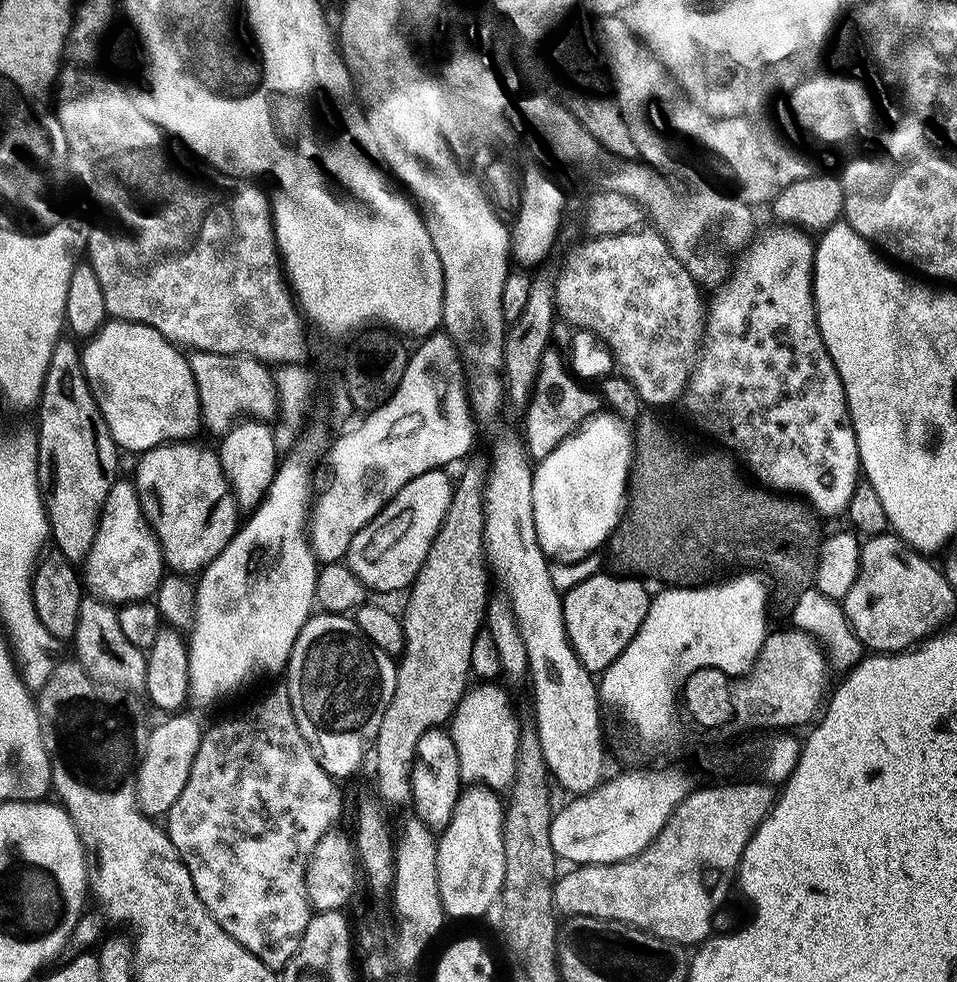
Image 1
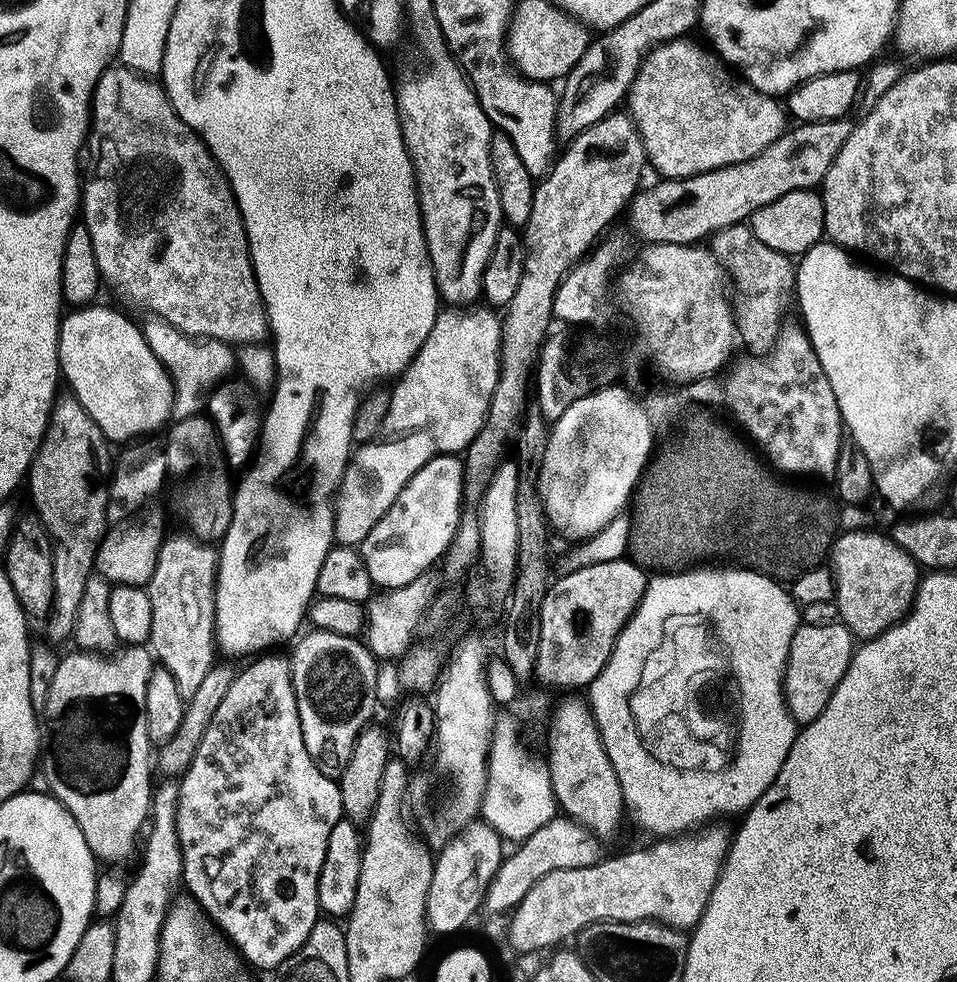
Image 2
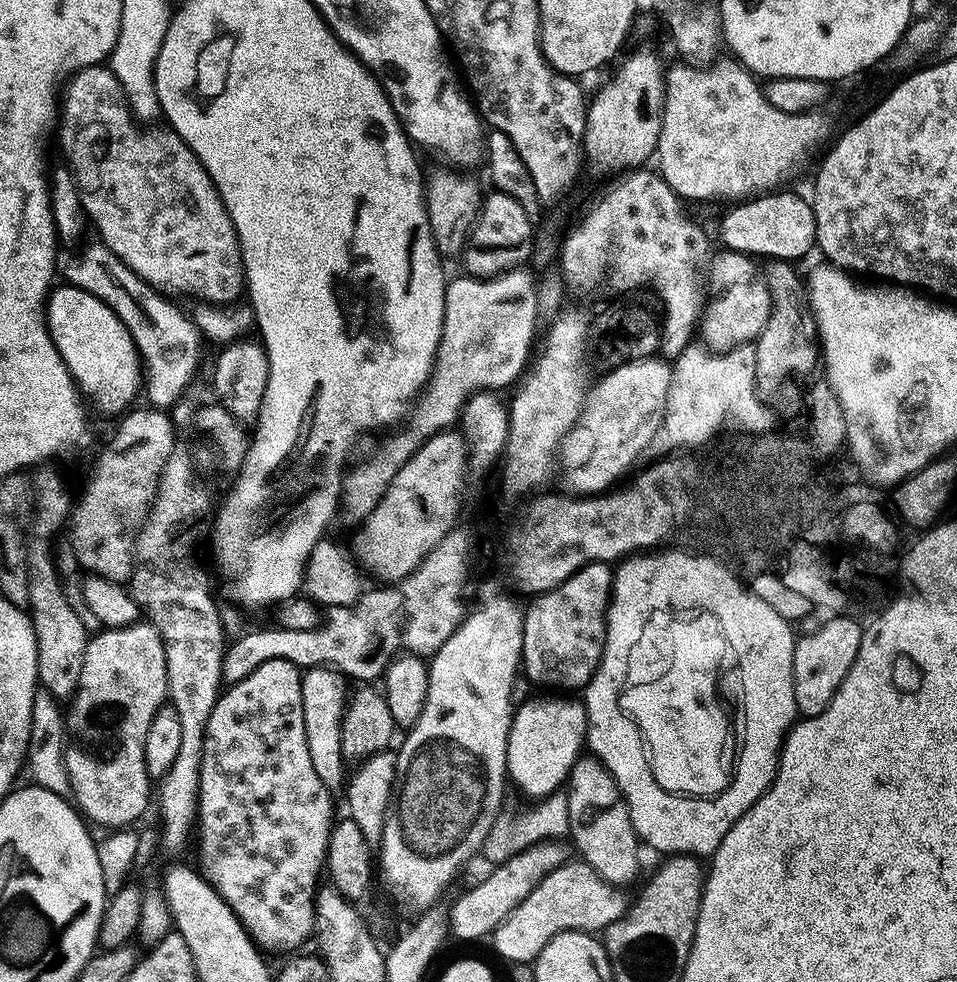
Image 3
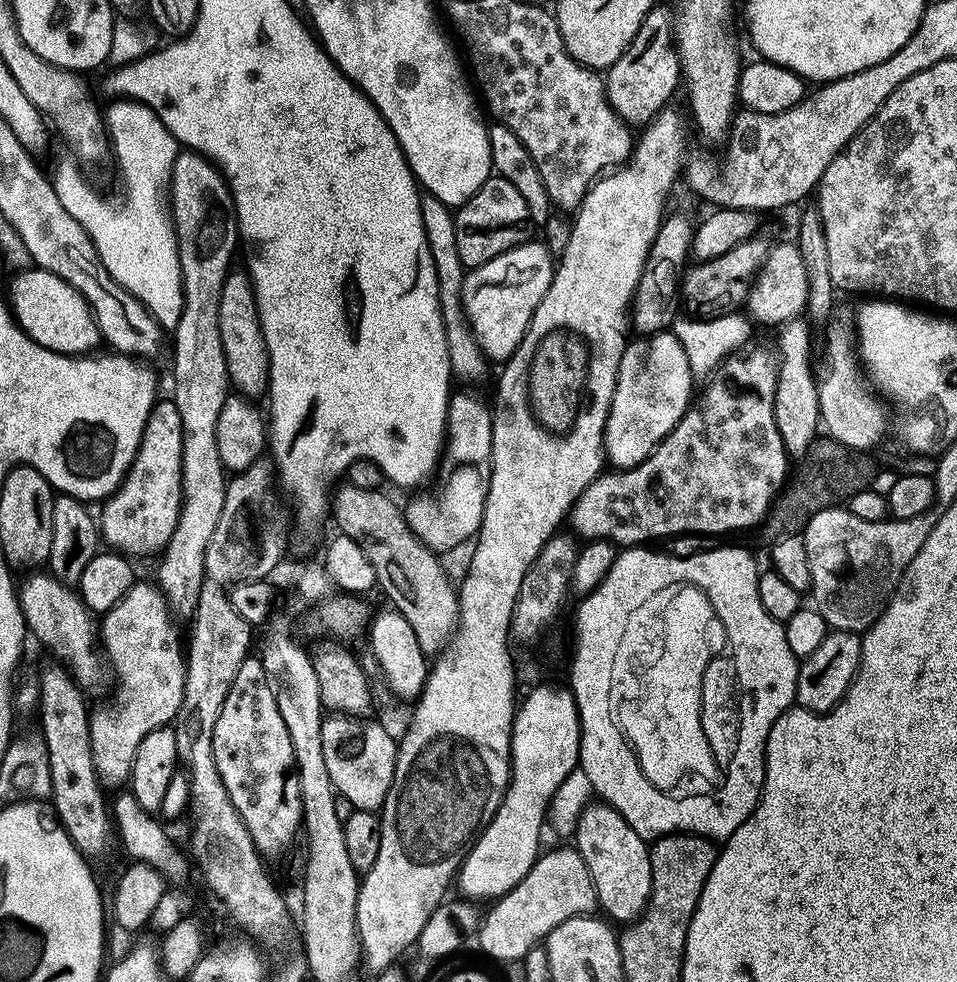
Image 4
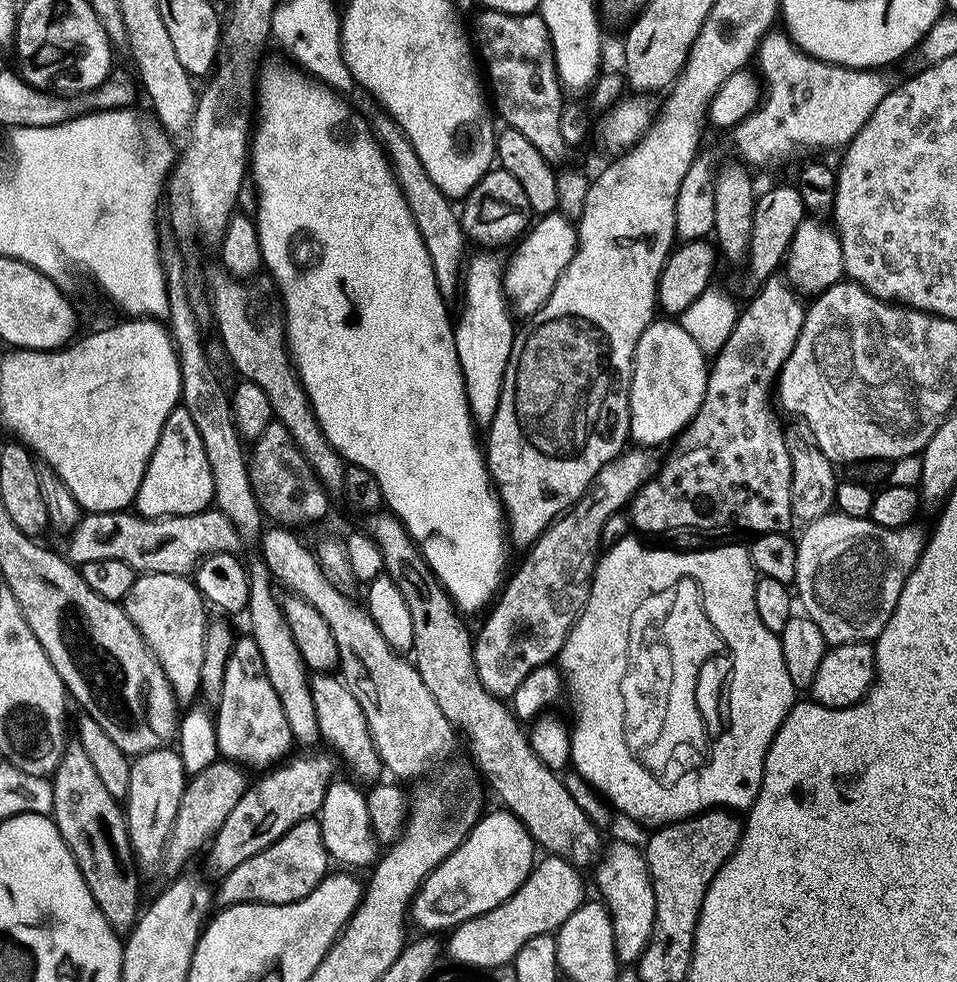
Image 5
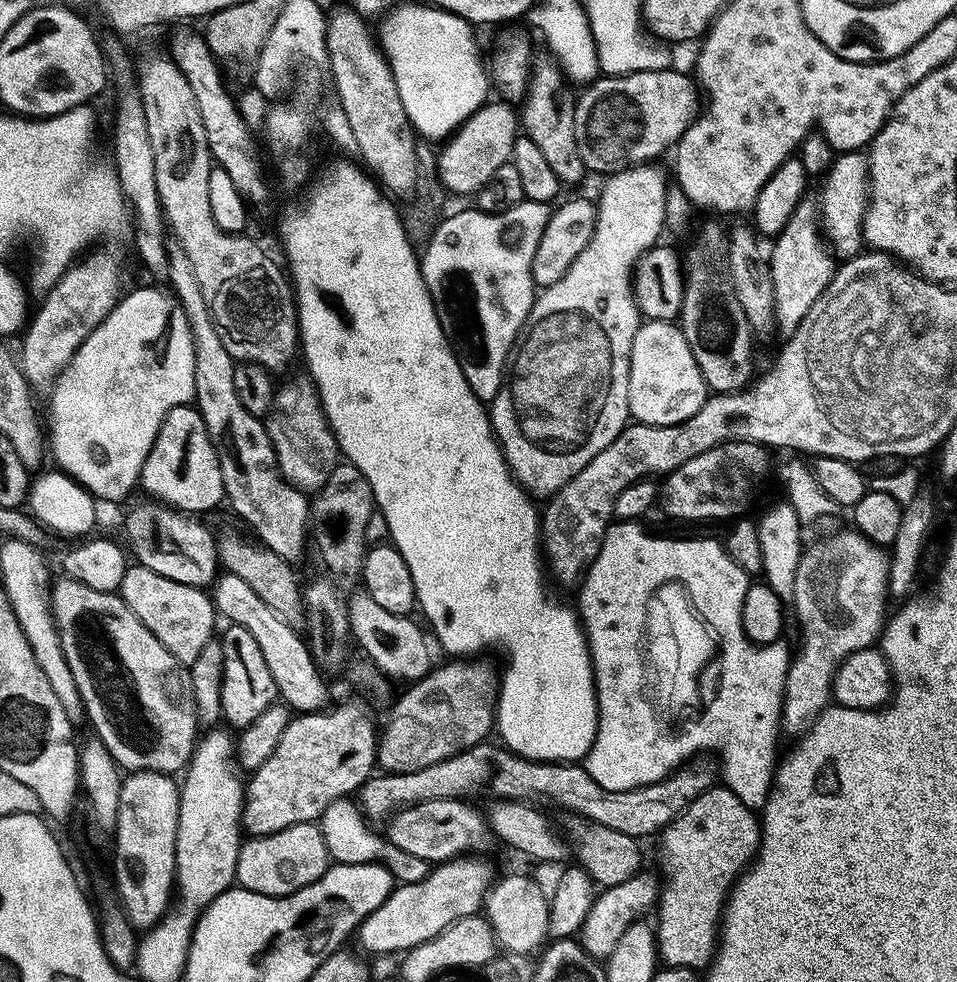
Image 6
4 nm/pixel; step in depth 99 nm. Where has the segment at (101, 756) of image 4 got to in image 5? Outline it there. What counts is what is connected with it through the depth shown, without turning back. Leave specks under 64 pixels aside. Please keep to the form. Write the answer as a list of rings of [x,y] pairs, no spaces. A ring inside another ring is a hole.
[[[166,573],[140,574],[128,587],[128,595],[122,601],[124,612],[140,632],[144,645],[152,650],[164,677],[172,688],[172,694],[181,705],[193,703],[192,698],[200,689],[206,601],[191,579],[183,575]]]

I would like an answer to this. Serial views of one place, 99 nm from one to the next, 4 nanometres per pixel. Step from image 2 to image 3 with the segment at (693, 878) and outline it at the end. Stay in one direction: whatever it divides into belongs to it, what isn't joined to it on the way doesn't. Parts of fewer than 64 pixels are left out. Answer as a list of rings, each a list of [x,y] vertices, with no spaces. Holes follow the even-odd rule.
[[[569,862],[558,866],[556,870],[546,874],[544,878],[532,890],[526,894],[526,898],[519,906],[502,921],[495,930],[496,952],[504,960],[513,960],[516,964],[526,965],[536,959],[539,951],[556,934],[562,931],[582,931],[588,933],[599,933],[606,926],[610,926],[615,920],[625,915],[630,908],[629,897],[624,897],[619,887],[601,878],[590,865],[583,862]]]

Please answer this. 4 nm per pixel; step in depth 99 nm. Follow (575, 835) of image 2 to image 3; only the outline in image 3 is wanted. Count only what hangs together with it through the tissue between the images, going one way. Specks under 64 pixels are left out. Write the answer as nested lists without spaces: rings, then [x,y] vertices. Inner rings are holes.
[[[548,839],[543,843],[532,844],[520,853],[514,854],[506,861],[495,865],[485,880],[477,882],[473,888],[468,888],[446,912],[446,924],[451,935],[456,935],[460,940],[480,940],[483,936],[491,937],[498,925],[509,916],[517,906],[530,894],[534,888],[546,876],[569,863],[570,856],[562,846],[563,843],[555,839]]]

